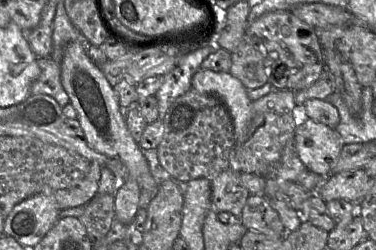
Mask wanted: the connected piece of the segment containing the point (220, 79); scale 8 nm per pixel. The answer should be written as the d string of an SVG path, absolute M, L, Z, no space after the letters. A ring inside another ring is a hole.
M199 69L192 77L191 89L215 95L222 100L232 118L236 145L242 145L247 140L252 121L253 102L241 81L229 72Z

